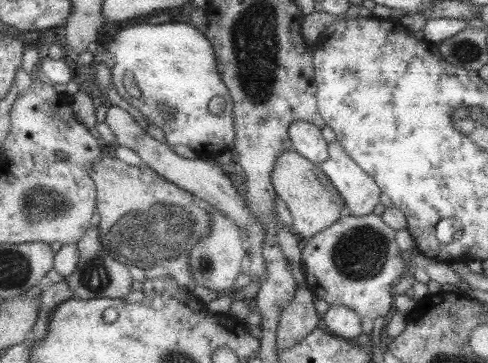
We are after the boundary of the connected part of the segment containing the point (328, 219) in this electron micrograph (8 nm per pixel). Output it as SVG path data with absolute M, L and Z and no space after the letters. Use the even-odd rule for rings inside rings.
M283 150L277 158L270 182L277 199L280 199L292 219L291 232L297 236L300 242L312 238L319 231L331 226L347 209L337 190L328 181L325 174L316 163L309 162L306 158L293 150Z

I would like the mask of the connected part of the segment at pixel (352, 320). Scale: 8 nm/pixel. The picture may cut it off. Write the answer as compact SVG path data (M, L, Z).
M330 306L329 309L321 315L320 325L332 335L345 338L353 338L362 332L360 326L360 317L343 306Z

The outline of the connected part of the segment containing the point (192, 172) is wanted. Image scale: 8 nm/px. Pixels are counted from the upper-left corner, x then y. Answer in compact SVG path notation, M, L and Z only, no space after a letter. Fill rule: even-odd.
M107 104L107 111L104 123L114 134L115 143L129 147L141 158L144 166L151 168L158 176L164 180L179 186L182 190L189 192L191 195L202 199L208 203L215 211L220 211L226 218L229 218L237 227L240 228L243 240L248 248L249 269L247 274L257 276L258 281L264 280L267 276L267 269L263 268L263 258L261 255L264 232L261 230L261 224L256 222L252 213L248 210L244 199L237 193L237 190L231 185L231 180L227 172L217 165L217 162L202 159L188 159L178 156L170 146L155 140L148 130L143 130L133 117L126 110Z

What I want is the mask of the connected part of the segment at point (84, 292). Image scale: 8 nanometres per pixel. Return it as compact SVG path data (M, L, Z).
M94 213L91 216L91 227L85 230L83 236L76 243L78 261L77 265L75 265L75 270L65 278L67 286L72 291L73 297L80 298L81 300L89 300L95 297L125 300L127 293L132 289L133 281L129 271L127 271L128 266L115 260L104 250L99 239L99 231L97 231L99 220L98 214Z

